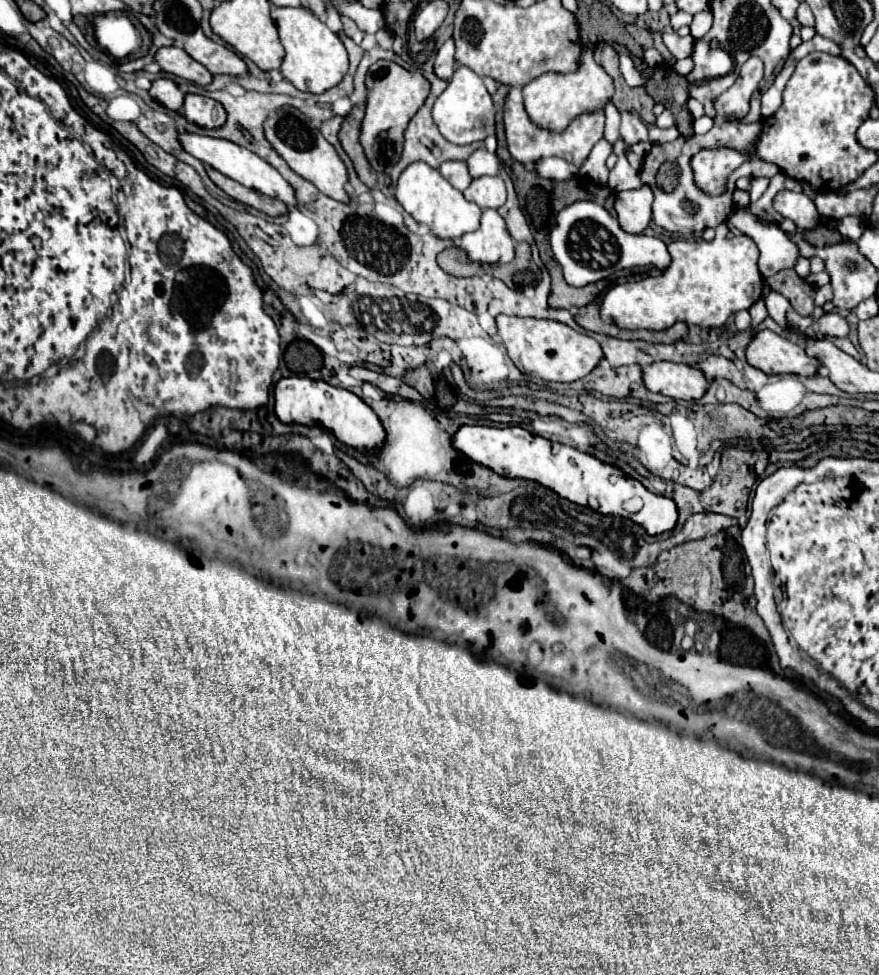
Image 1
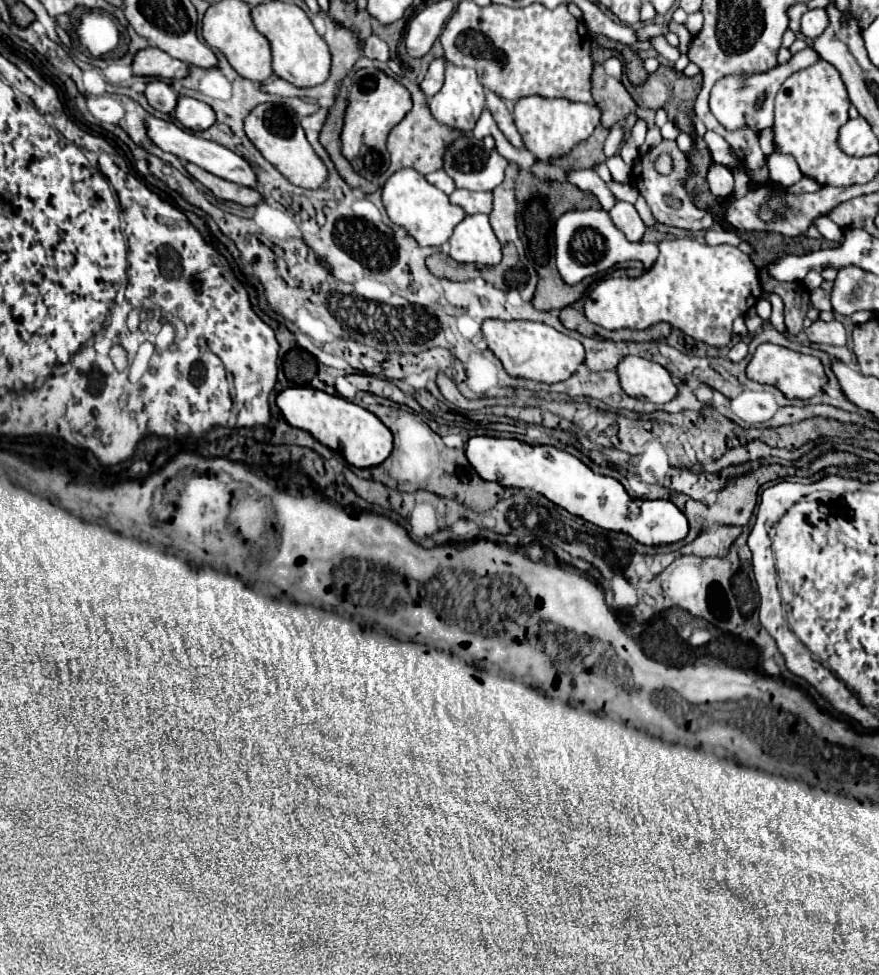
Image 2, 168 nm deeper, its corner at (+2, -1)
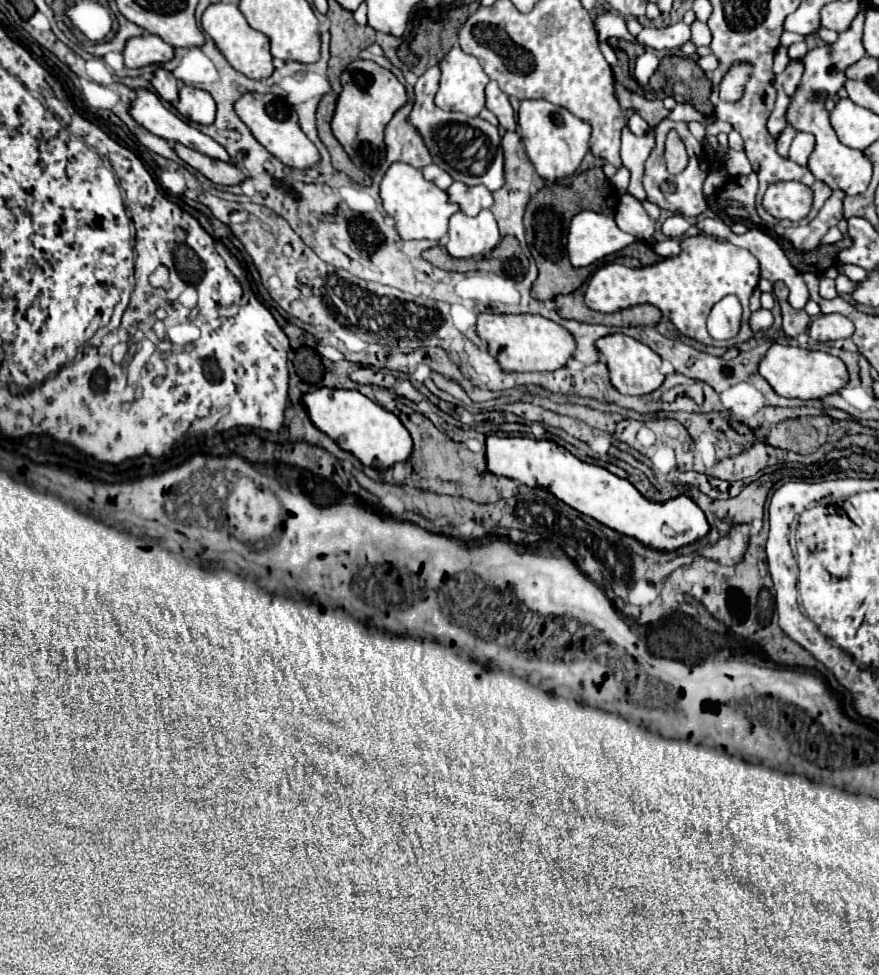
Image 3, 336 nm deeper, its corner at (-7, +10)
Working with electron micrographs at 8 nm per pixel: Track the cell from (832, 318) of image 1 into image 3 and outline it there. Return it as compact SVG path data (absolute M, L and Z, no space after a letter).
M822 314L812 320L808 334L816 342L850 338L854 334L854 324L842 314Z

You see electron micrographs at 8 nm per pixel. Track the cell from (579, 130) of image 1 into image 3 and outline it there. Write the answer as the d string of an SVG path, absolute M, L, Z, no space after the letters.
M488 82L486 86L486 108L498 118L500 126L504 126L506 130L516 130L514 110L508 102L508 96L494 82Z

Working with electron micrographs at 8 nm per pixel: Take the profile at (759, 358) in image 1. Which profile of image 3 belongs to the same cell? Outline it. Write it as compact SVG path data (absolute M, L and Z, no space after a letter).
M772 344L768 354L762 358L760 376L772 386L776 394L800 400L812 400L812 398L822 400L830 394L836 394L840 388L848 384L848 370L840 358L830 356L826 352L814 352L794 346L780 346L780 344Z

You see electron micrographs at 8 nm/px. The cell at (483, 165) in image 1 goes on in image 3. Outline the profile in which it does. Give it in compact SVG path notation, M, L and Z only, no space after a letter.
M438 66L428 68L414 86L414 108L408 116L408 124L422 136L432 162L446 170L456 182L466 186L484 184L490 192L502 188L502 148L496 126L488 124L480 116L470 118L462 112L442 110L434 104L434 92L438 90Z

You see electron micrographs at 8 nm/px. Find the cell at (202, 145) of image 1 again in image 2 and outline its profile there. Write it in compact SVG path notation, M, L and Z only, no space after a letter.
M147 117L147 133L149 137L153 139L153 143L163 149L163 151L169 151L173 155L177 155L179 159L183 161L189 161L189 163L195 163L199 167L203 167L205 171L221 177L221 179L227 179L227 181L233 181L237 185L243 185L243 187L259 187L259 181L257 181L257 175L253 171L253 167L241 157L237 155L235 151L215 143L215 141L209 141L209 139L203 139L203 137L197 137L195 133L187 133L187 129L181 129L177 127L173 121L163 121L163 119L157 119L157 117Z

